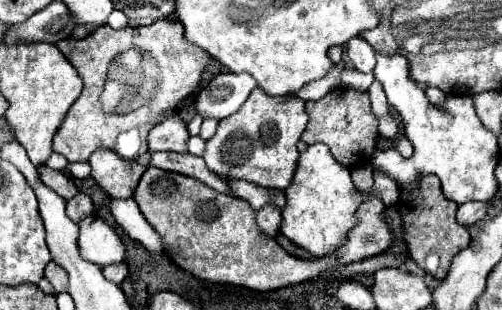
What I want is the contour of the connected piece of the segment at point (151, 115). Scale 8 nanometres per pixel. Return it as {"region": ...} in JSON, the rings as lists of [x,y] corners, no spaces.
{"region":[[[159,19],[145,27],[127,25],[123,29],[101,25],[89,37],[63,39],[57,47],[83,79],[81,97],[73,103],[53,137],[53,151],[67,157],[67,161],[89,161],[95,149],[115,149],[119,133],[129,129],[141,131],[141,153],[145,153],[149,131],[173,115],[179,101],[195,91],[211,59],[201,47],[187,43],[183,25],[171,19]]]}

